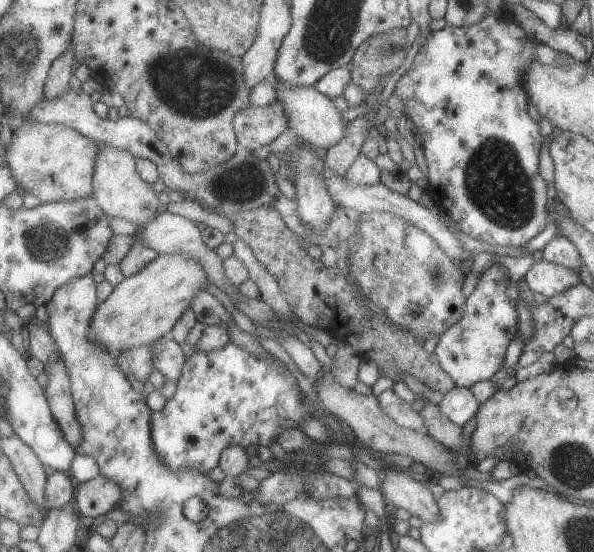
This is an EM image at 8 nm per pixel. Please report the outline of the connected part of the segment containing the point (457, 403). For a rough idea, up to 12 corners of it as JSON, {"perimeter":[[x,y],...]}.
{"perimeter":[[465,387],[446,392],[437,410],[464,427],[481,404]]}

